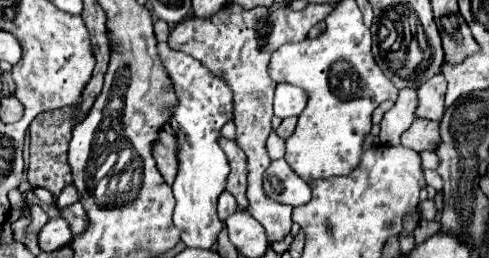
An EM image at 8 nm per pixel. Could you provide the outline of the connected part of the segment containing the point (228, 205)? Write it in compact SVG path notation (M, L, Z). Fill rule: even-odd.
M223 192L223 194L219 196L217 212L219 212L219 220L221 220L221 222L225 222L227 216L231 216L231 214L237 212L237 202L235 202L235 198L233 198L229 192Z

